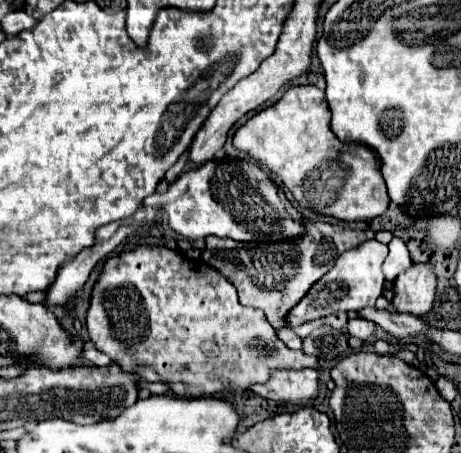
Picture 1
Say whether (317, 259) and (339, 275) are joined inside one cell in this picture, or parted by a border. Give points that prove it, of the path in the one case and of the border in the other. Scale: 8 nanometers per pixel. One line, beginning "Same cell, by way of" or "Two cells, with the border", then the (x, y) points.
Two cells, with the border (303, 298), (309, 292), (309, 289), (325, 273), (328, 273), (333, 268), (337, 259), (345, 251), (354, 249), (358, 247), (358, 244), (362, 243)

